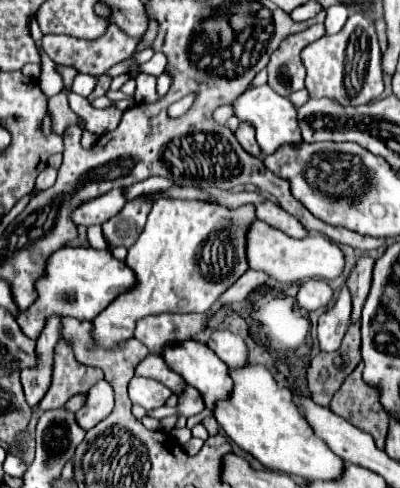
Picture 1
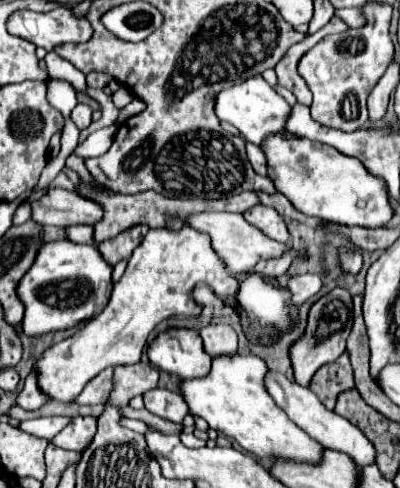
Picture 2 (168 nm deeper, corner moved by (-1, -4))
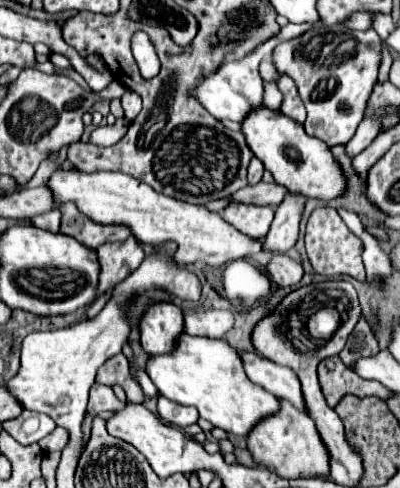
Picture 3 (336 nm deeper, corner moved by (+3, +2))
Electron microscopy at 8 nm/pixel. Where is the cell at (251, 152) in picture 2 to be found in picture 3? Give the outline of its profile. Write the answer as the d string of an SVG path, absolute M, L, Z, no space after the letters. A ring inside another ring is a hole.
M253 157L251 163L249 163L249 183L251 185L259 183L261 181L261 175L263 175L263 163L257 161L257 157Z

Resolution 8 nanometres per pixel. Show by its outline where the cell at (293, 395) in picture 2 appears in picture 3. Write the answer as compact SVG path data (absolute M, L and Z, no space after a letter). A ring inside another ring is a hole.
M241 353L241 357L249 379L253 379L269 393L273 393L277 399L285 399L301 413L307 413L305 399L301 393L301 383L289 367L281 367L257 353Z

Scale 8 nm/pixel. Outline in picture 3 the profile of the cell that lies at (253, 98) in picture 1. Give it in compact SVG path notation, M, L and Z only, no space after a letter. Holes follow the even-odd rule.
M320 20L318 23L301 23L301 25L295 25L295 23L289 23L287 27L281 29L281 33L269 41L265 41L261 47L257 47L253 53L249 53L249 57L243 57L241 61L235 61L235 63L229 63L229 65L223 65L217 73L213 75L207 75L203 79L203 83L197 85L197 99L201 101L201 105L213 115L217 117L219 121L223 119L231 119L231 121L237 121L237 123L243 123L243 119L253 111L253 109L259 109L263 107L263 79L259 75L259 63L261 59L273 51L275 47L275 41L285 41L285 39L293 39L297 35L303 35L305 31L313 29L315 25L323 23Z

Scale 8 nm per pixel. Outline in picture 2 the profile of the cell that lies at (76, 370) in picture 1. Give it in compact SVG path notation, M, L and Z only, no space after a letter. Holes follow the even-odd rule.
M113 367L111 369L103 369L95 379L91 379L85 389L81 391L81 395L77 397L79 405L97 405L97 403L105 403L109 399L113 391Z

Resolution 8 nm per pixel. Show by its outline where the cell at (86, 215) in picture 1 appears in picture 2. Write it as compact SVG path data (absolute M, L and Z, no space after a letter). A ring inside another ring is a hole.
M64 172L49 184L45 195L31 201L31 219L41 225L91 225L101 219L101 207L77 195L74 185Z

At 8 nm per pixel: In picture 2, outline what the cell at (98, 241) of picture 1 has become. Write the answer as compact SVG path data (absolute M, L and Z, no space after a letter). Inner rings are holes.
M73 225L73 227L67 227L65 235L73 243L93 245L93 227L91 225Z

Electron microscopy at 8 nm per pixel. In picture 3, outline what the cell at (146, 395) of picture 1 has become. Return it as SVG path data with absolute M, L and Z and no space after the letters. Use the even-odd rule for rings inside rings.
M157 397L157 411L161 415L163 421L177 425L177 427L187 427L197 423L199 413L193 407L185 407L185 405L177 405L175 401L169 401L167 397Z

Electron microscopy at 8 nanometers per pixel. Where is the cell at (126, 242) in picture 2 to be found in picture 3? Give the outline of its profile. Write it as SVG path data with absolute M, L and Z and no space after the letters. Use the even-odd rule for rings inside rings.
M129 237L121 243L107 243L97 249L101 273L99 273L99 293L115 287L119 281L123 281L129 271L137 269L137 265L143 261L143 243L137 241L137 237Z

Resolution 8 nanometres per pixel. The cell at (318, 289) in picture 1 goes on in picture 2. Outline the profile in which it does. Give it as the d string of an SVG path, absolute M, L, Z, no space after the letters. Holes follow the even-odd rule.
M311 273L293 275L287 281L287 289L293 295L293 305L301 305L321 289L321 279L319 275L311 275Z

